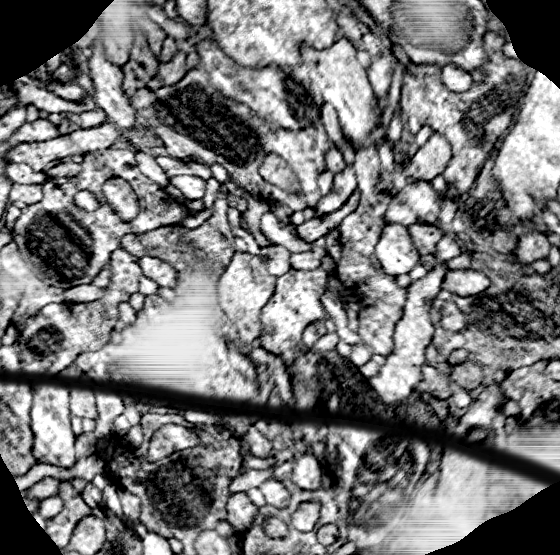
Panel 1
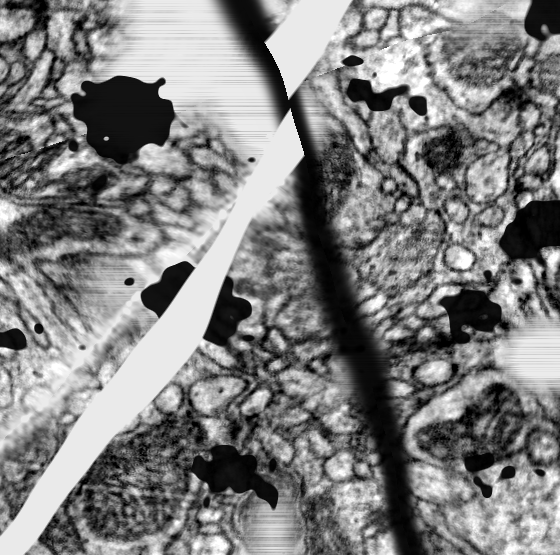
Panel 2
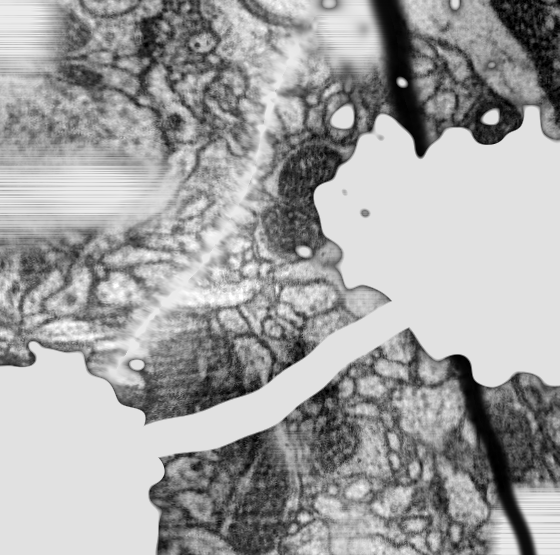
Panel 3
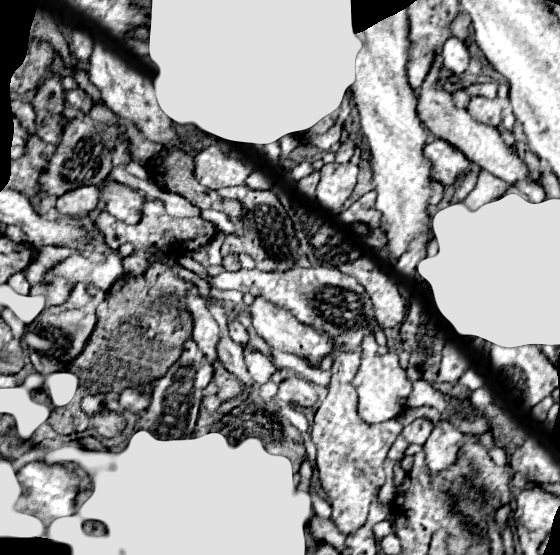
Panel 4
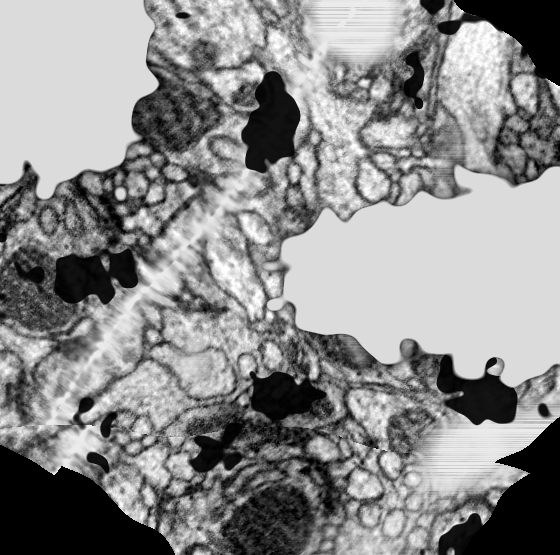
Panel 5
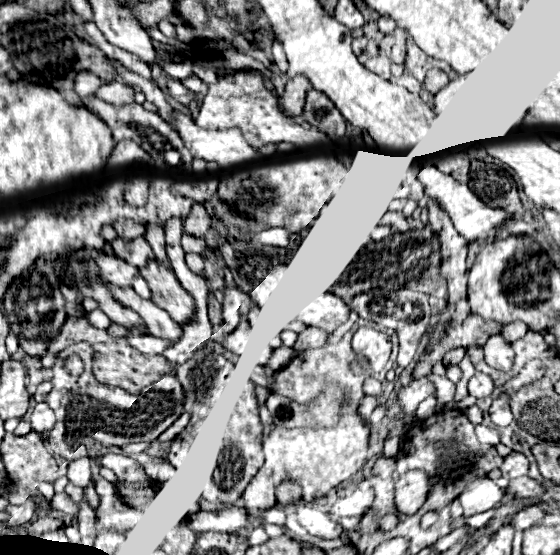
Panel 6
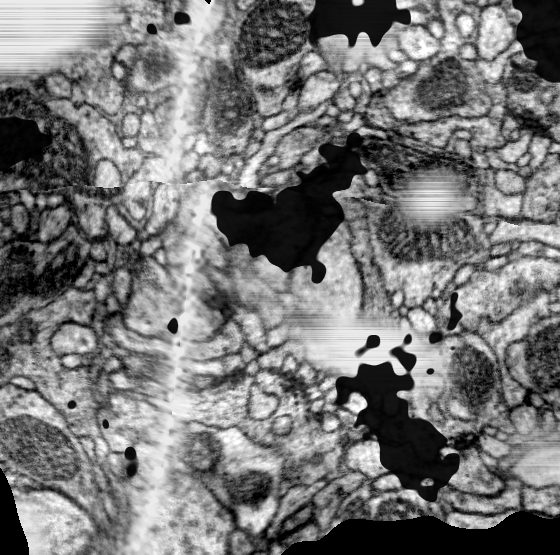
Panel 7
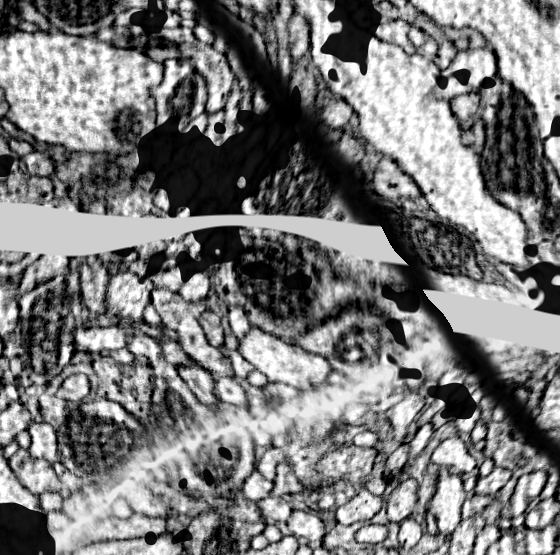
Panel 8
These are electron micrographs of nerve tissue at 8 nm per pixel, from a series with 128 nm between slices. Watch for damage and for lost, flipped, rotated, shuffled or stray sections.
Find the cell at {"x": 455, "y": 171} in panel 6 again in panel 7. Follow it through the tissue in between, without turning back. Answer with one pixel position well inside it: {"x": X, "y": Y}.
{"x": 149, "y": 138}

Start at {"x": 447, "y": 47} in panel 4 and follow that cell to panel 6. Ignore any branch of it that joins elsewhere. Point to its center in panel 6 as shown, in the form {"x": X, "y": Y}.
{"x": 346, "y": 11}

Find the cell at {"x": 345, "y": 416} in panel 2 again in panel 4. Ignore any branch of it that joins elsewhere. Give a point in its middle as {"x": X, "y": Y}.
{"x": 336, "y": 184}

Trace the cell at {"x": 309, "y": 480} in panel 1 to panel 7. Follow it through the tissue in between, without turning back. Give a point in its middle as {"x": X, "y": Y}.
{"x": 322, "y": 85}

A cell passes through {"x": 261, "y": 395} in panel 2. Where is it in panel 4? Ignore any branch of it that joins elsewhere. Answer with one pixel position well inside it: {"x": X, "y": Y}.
{"x": 449, "y": 166}

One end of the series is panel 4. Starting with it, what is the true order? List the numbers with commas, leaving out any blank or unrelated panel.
4, 3, 8, 6, 5, 1, 7, 2

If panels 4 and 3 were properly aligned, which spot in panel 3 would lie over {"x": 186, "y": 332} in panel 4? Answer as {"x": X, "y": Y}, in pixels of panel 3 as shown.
{"x": 237, "y": 349}

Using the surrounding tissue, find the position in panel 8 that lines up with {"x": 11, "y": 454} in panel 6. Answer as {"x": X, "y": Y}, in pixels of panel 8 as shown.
{"x": 18, "y": 474}

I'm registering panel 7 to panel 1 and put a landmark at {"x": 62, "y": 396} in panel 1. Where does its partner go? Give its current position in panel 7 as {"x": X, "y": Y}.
{"x": 527, "y": 200}

